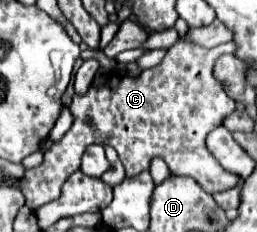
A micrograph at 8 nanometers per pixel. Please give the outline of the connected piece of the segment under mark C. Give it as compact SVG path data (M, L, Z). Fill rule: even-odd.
M178 19L174 27L180 37L168 49L162 63L142 71L136 79L108 75L100 89L90 87L86 95L74 95L68 107L74 115L74 125L44 153L40 167L26 169L24 177L18 179L18 189L26 197L26 207L38 209L58 199L64 181L80 169L80 157L92 143L114 147L128 177L134 177L140 169L148 169L150 159L158 155L168 163L172 173L196 179L208 193L220 193L240 183L240 177L226 171L204 145L210 127L222 125L222 119L236 109L236 103L212 77L214 59L218 55L234 54L236 45L229 42L204 49L184 41L188 31L184 19Z

